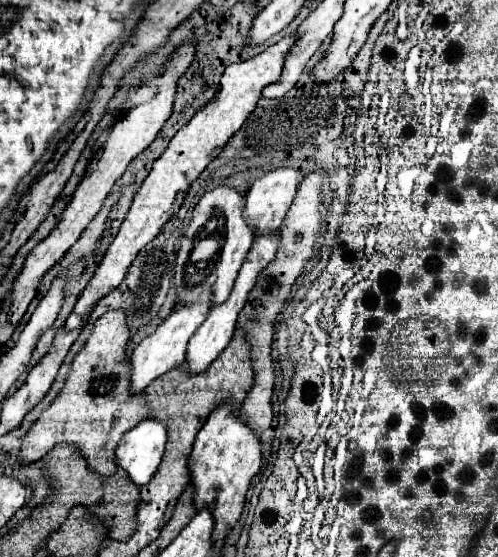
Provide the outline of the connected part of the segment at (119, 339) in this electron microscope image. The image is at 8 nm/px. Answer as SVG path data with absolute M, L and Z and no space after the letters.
M105 312L95 322L93 332L71 364L71 372L67 374L61 392L27 432L17 458L21 466L41 460L55 444L69 444L79 450L95 474L103 478L115 474L117 466L113 454L121 436L147 418L147 402L143 400L143 394L137 398L131 396L127 342L129 326L125 312Z

